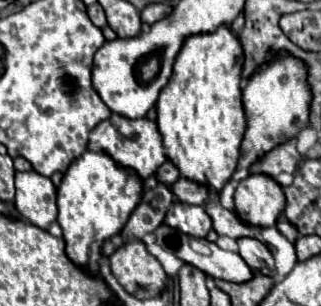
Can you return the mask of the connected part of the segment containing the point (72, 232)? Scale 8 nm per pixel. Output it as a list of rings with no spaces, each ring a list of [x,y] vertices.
[[[85,151],[81,157],[77,157],[65,171],[57,191],[57,221],[63,229],[69,259],[81,265],[87,273],[97,275],[97,259],[101,257],[103,241],[117,235],[123,229],[129,215],[141,203],[141,195],[143,179],[137,177],[137,173],[119,167],[107,153]]]

